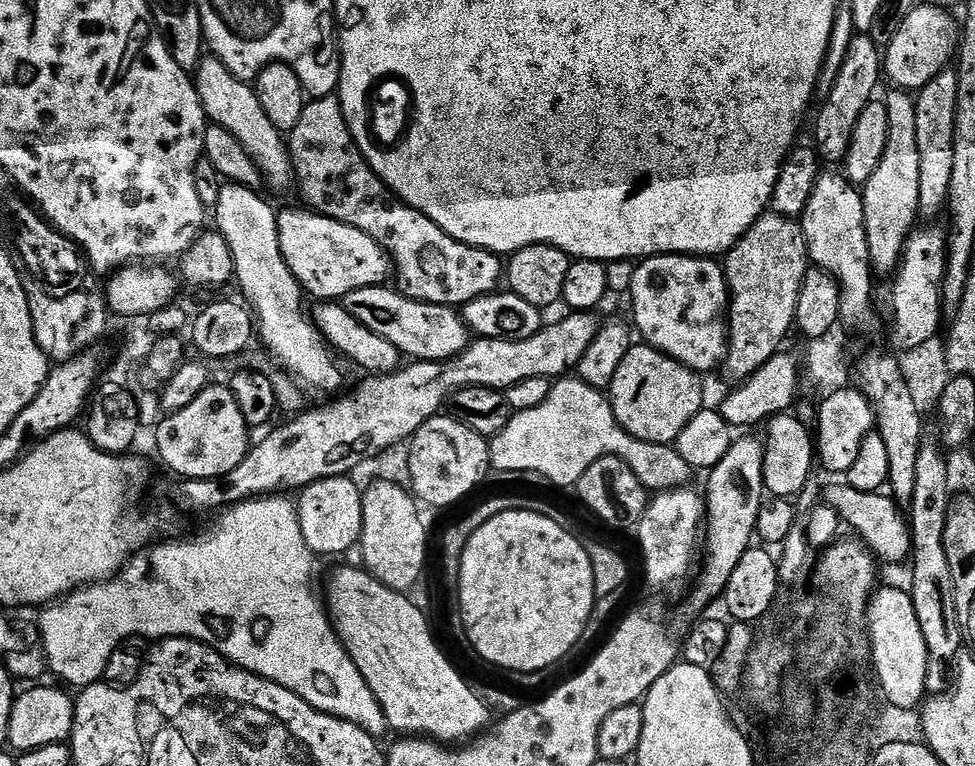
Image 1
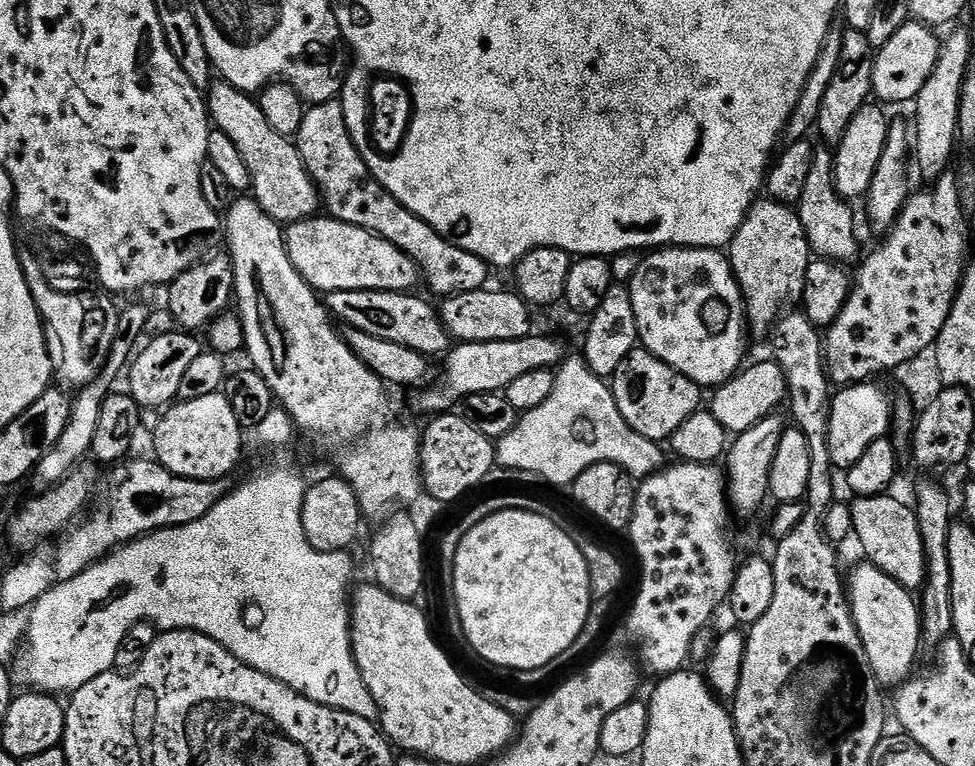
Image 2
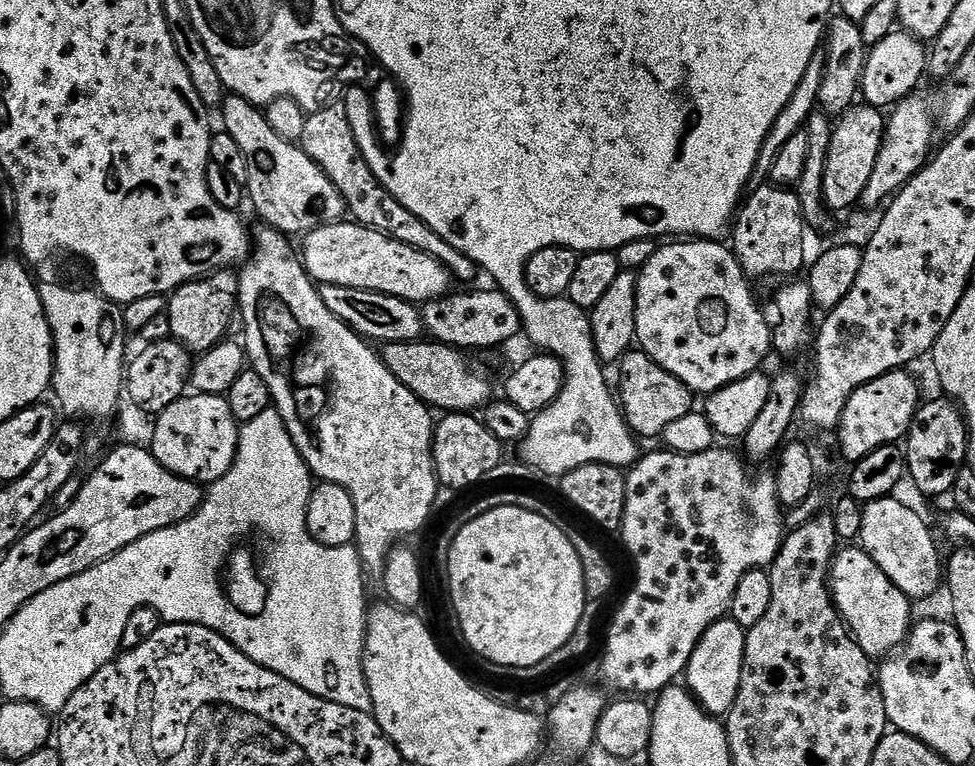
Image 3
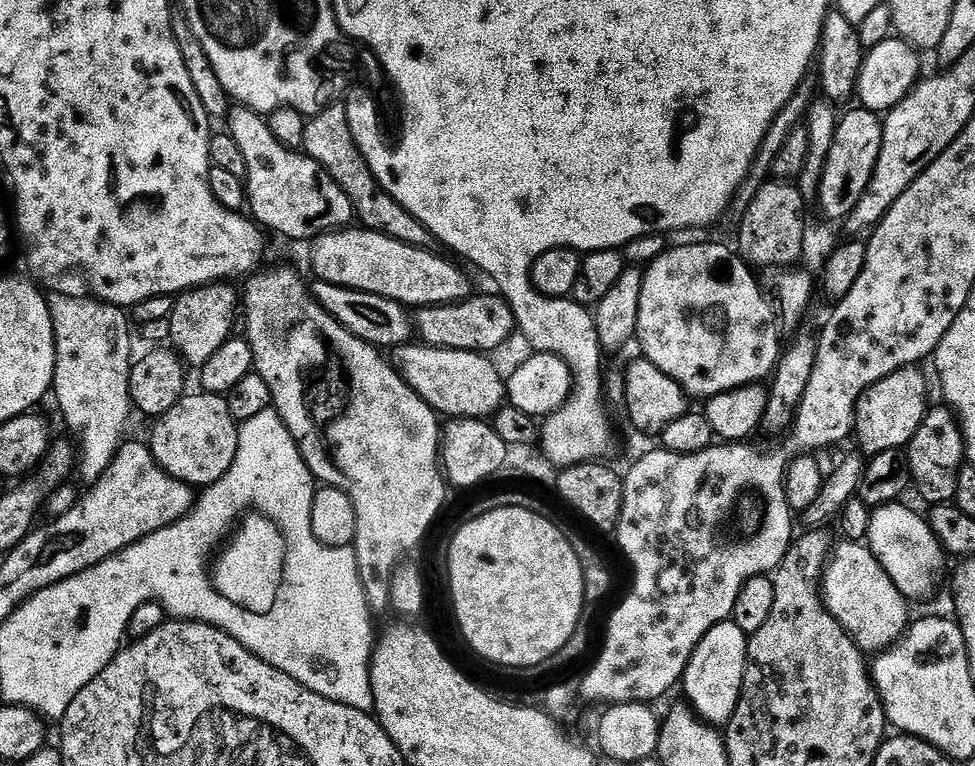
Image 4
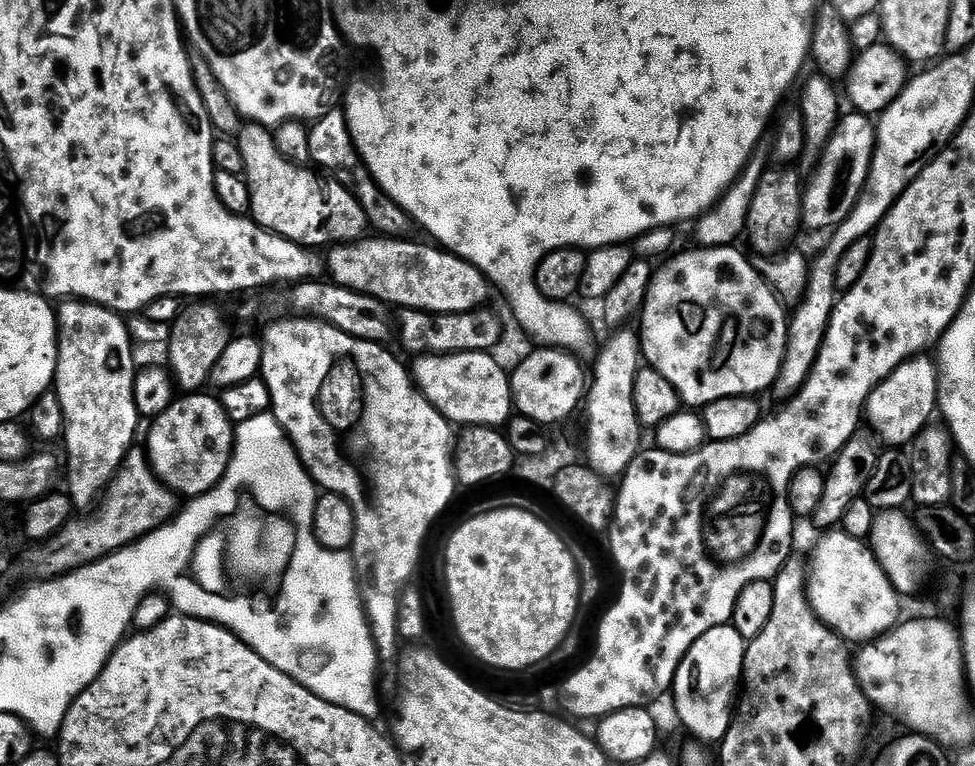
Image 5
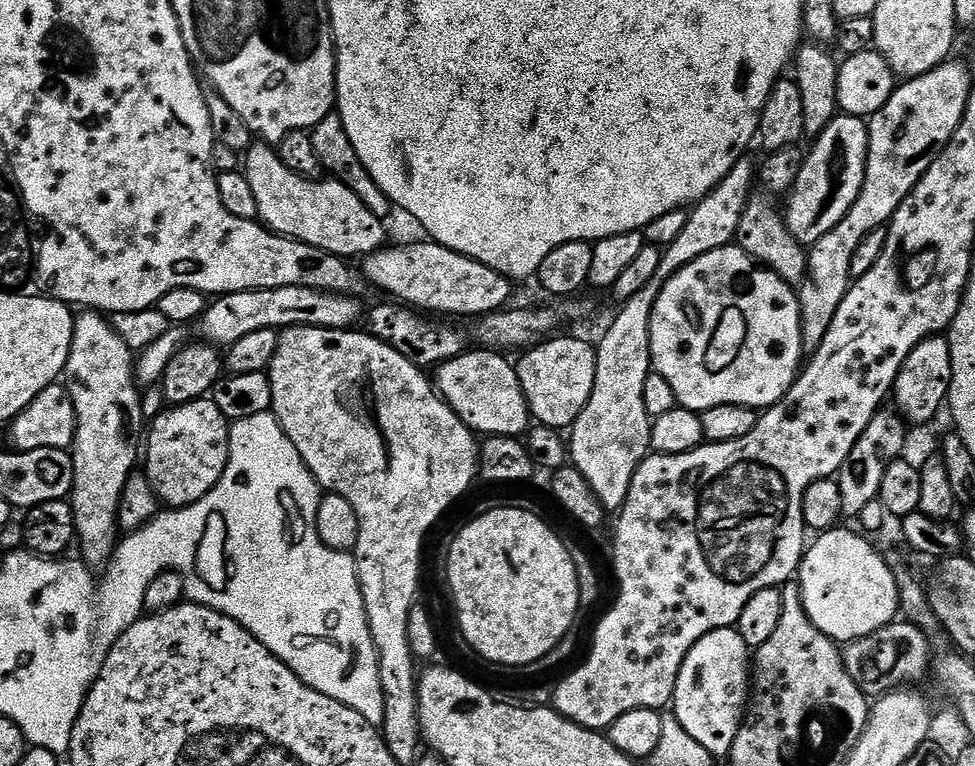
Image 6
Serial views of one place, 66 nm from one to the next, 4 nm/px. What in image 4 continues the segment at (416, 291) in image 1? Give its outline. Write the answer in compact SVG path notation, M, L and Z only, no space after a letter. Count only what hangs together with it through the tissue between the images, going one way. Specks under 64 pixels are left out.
M333 102L329 108L323 108L317 116L308 120L303 151L310 159L320 163L327 176L338 182L338 186L350 198L353 213L358 217L359 223L369 232L381 232L395 240L417 246L433 243L434 237L428 227L418 218L414 218L377 182L362 150L358 150L354 142L348 109L343 103Z

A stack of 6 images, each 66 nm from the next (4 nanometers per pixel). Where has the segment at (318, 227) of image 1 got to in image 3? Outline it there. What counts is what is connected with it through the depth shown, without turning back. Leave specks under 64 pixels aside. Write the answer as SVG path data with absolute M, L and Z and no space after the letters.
M355 222L327 224L303 237L304 271L317 285L333 284L367 292L381 292L394 298L411 300L420 306L449 295L454 277L430 254L406 246L386 234Z

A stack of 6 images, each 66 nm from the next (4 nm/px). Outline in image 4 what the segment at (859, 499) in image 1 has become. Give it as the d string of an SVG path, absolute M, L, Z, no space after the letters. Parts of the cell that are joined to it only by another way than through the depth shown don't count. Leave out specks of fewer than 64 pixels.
M904 502L875 507L867 543L876 561L886 570L906 600L915 602L933 594L938 578L948 562L948 556L921 513L919 515L914 512Z

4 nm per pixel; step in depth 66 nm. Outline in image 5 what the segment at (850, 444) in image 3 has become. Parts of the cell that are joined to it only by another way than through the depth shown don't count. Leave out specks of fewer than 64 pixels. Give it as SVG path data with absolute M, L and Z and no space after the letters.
M917 354L904 361L872 391L866 405L867 423L876 427L875 435L885 440L888 446L908 446L929 427L928 420L938 412L940 378L935 359L927 360L927 355Z

